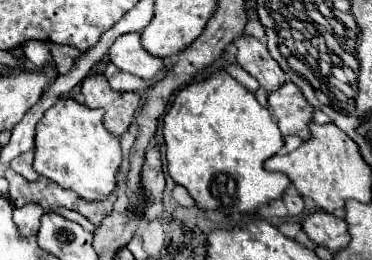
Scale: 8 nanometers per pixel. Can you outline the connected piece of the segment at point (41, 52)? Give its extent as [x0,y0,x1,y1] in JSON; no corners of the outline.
[24,41,54,69]

